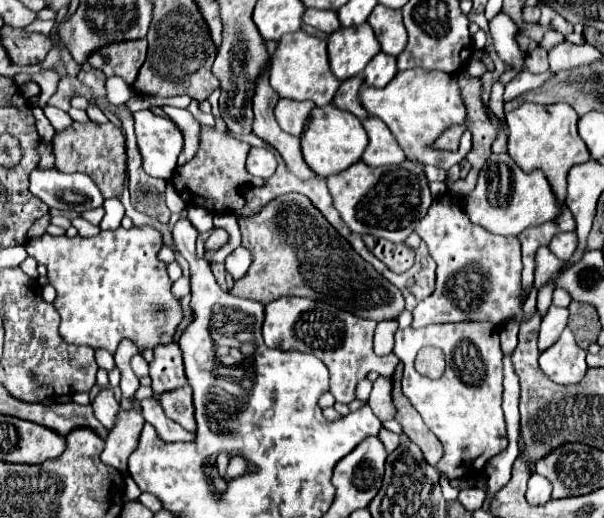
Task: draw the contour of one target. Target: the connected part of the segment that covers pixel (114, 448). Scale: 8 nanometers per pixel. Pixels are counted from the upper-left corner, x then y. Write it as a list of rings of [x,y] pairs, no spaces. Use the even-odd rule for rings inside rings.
[[[119,411],[119,423],[109,431],[105,451],[101,453],[103,463],[115,467],[121,475],[127,475],[127,459],[139,445],[139,433],[143,429],[141,411]]]

